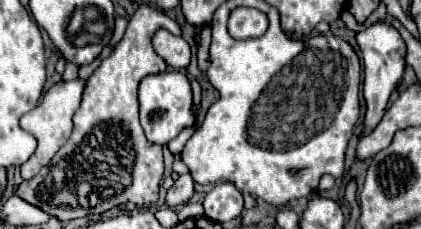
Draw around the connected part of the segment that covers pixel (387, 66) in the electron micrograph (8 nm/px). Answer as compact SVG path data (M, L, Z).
M377 21L365 31L359 31L355 35L355 41L359 45L359 51L363 55L363 65L365 65L365 83L363 83L363 95L367 101L367 115L365 115L365 133L369 133L383 117L385 105L389 101L389 95L393 93L395 85L401 81L403 71L405 71L405 41L399 35L399 31L391 25L391 21Z

